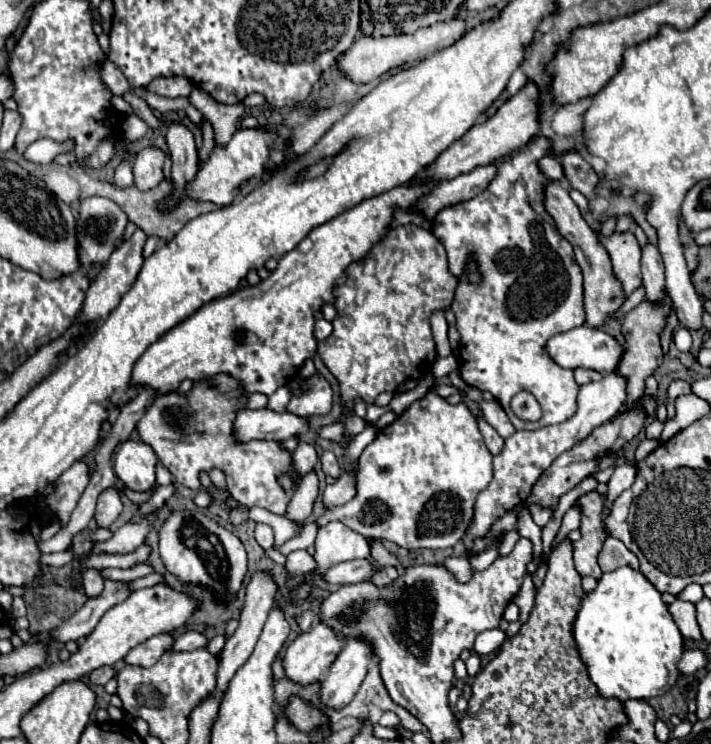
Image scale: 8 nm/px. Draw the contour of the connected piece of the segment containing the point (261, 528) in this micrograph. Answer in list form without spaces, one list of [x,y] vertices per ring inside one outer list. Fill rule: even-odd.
[[[256,524],[254,528],[254,534],[256,534],[256,542],[266,550],[266,548],[272,548],[274,546],[274,534],[272,534],[272,528],[268,524]]]

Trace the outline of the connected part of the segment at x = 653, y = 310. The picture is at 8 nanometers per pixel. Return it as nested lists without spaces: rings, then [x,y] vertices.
[[[666,294],[662,300],[658,302],[650,302],[650,300],[642,300],[634,310],[630,310],[622,322],[622,334],[626,338],[624,350],[626,354],[622,356],[618,374],[622,374],[628,382],[628,400],[624,406],[632,406],[644,392],[644,380],[662,364],[664,360],[664,352],[660,346],[660,336],[668,324],[668,316],[672,312],[672,300]]]

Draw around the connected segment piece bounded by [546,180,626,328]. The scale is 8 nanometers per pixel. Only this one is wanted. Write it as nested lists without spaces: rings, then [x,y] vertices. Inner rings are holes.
[[[548,182],[546,186],[546,210],[550,212],[550,216],[556,220],[556,226],[560,230],[560,234],[574,246],[574,254],[576,254],[576,262],[582,268],[584,274],[584,308],[586,308],[586,324],[590,326],[602,326],[608,318],[614,318],[614,314],[622,308],[622,304],[626,302],[626,294],[622,288],[622,282],[616,278],[614,270],[612,270],[612,262],[608,252],[604,250],[604,246],[600,244],[596,232],[588,226],[588,222],[584,220],[582,212],[578,210],[578,206],[572,202],[572,198],[568,196],[568,190],[564,186],[560,186],[558,182]]]

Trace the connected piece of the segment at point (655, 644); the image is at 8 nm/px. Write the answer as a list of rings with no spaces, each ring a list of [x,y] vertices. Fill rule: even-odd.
[[[626,566],[614,572],[602,574],[596,590],[588,592],[582,600],[582,608],[578,610],[578,616],[574,622],[574,638],[580,650],[582,662],[588,668],[590,680],[596,684],[598,692],[606,698],[618,698],[622,702],[630,698],[648,700],[652,696],[666,694],[682,678],[678,670],[678,662],[684,654],[686,640],[680,634],[668,610],[668,604],[662,600],[662,594],[640,570],[632,570]]]

